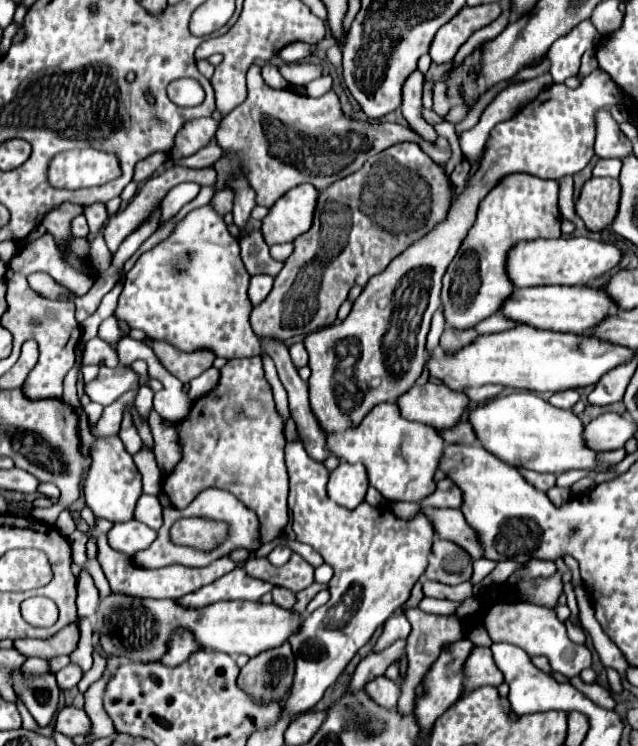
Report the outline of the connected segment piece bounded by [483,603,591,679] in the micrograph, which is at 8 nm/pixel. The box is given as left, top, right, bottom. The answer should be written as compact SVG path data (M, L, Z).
M501 603L487 609L483 615L483 627L487 629L493 641L511 641L511 645L521 647L529 657L545 655L549 657L551 667L563 677L571 679L579 675L583 669L591 667L591 651L585 645L577 645L569 641L565 633L565 625L557 619L555 611L537 607L531 603Z

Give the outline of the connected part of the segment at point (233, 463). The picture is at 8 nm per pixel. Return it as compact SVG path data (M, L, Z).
M261 357L229 361L221 369L217 387L193 403L189 417L181 423L167 425L175 425L183 437L183 459L161 485L177 509L185 509L205 485L219 485L233 493L247 509L255 511L259 517L261 545L281 537L289 523L289 485L283 461L285 435Z

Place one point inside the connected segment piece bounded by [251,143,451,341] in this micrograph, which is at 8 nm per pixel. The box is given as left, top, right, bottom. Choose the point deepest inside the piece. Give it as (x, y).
(362, 221)

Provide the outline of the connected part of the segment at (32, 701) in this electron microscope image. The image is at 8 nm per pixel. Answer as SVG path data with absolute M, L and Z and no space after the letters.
M15 671L13 687L17 689L19 697L27 705L37 725L47 727L55 717L55 711L59 705L59 687L55 683L55 675L49 673L43 677L33 677L29 681L23 681L21 671Z

